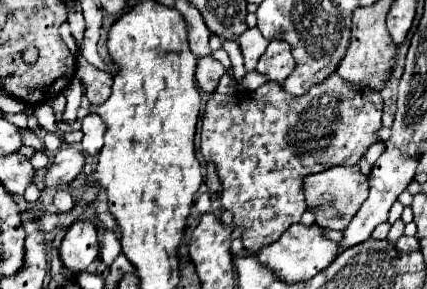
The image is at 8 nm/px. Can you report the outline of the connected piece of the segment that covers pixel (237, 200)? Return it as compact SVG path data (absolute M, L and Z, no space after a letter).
M339 75L313 85L305 95L289 95L279 83L265 83L249 93L213 93L207 101L201 125L201 155L215 163L221 179L223 209L233 213L237 229L243 229L243 247L257 253L261 247L277 241L293 223L301 221L307 201L303 195L305 175L321 173L335 165L355 165L375 143L375 131L381 127L383 99L369 87L353 87Z

